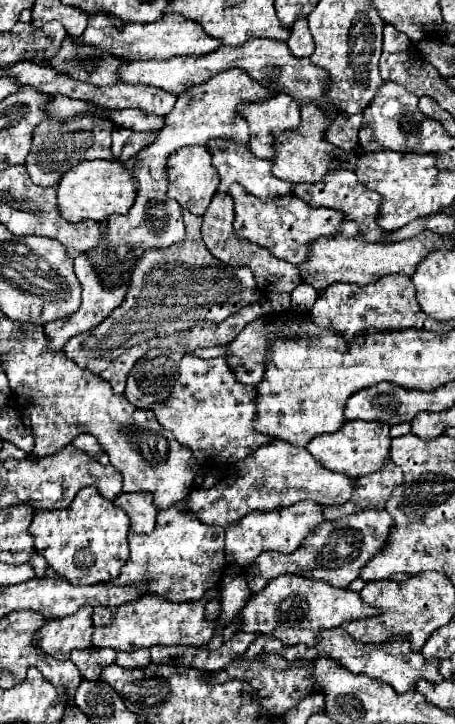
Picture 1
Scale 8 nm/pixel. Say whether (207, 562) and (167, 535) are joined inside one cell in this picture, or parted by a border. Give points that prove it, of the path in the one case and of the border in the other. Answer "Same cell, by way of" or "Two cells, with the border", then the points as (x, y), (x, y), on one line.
Same cell, by way of (187, 552)

